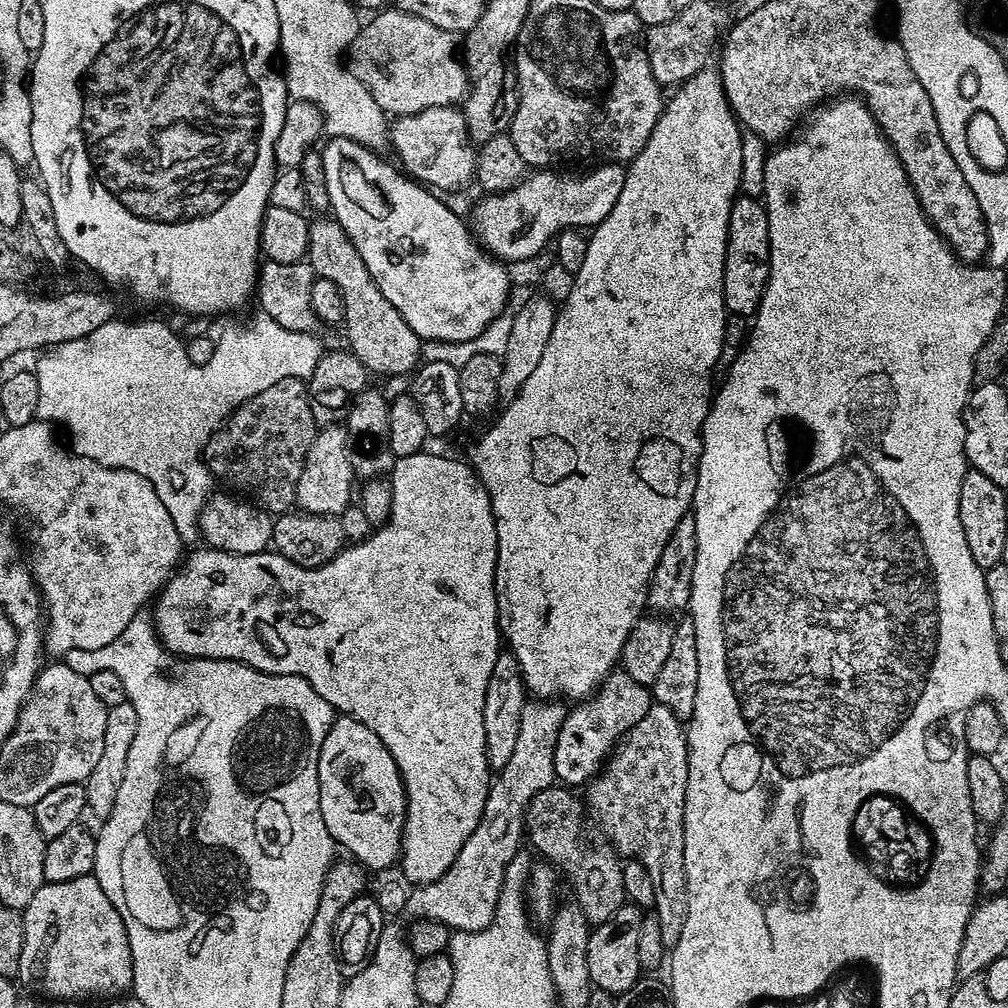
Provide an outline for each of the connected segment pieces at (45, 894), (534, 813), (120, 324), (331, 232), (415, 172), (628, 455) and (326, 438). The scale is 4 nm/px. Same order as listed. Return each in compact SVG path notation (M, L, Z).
M95 875L74 878L70 882L54 882L53 884L45 882L38 890L38 894L34 894L34 898L30 898L30 902L27 908L23 909L22 915L24 918L24 945L22 946L22 962L20 963L18 980L21 985L24 983L32 991L29 993L40 998L49 996L52 1000L101 1000L104 1002L109 998L123 997L131 989L134 970L132 969L132 955L130 954L130 942L126 934L126 926L122 922L118 910L114 910L114 902L110 902L110 898L106 898L106 890L102 890L102 886L97 882Z
M553 786L534 794L530 806L526 806L524 831L527 843L532 843L541 852L547 863L555 866L572 883L574 903L586 917L589 925L606 922L626 903L622 860L611 844L588 844L584 837L586 804L575 796L575 791L564 786Z
M256 314L256 317L249 324L244 324L241 328L232 328L229 332L224 332L221 336L218 336L215 341L213 358L204 365L198 365L192 364L188 359L185 341L179 340L162 321L140 320L137 324L127 324L124 320L113 318L107 320L102 326L98 326L98 330L94 330L77 340L62 342L49 347L41 355L45 356L34 365L34 371L38 378L38 410L36 415L39 419L46 420L53 426L61 424L68 431L69 438L72 439L70 448L76 455L82 458L90 458L107 468L134 470L134 474L142 474L146 477L150 486L154 486L154 490L158 490L158 498L162 498L162 506L166 506L166 510L170 512L170 518L174 520L174 526L178 530L181 541L188 542L188 540L197 539L200 511L204 509L204 503L208 501L209 495L213 491L214 477L202 459L206 442L244 400L254 398L254 394L262 394L262 390L270 390L270 386L274 386L274 382L282 382L282 378L298 378L307 381L308 377L314 374L314 366L318 366L322 355L322 347L320 348L318 337L319 335L311 332L286 330L286 326L278 326L278 322L274 322L274 318Z
M316 218L311 221L306 260L319 279L329 280L338 286L344 299L342 331L348 335L347 347L356 355L358 362L362 362L362 366L375 375L377 372L380 376L407 377L422 360L420 336L414 334L406 318L402 318L402 314L386 302L382 290L378 290L378 282L370 278L370 270L366 270L362 254L358 254L354 242L350 242L346 230L342 230L336 219Z
M430 106L413 116L395 117L390 124L390 148L396 151L395 159L407 175L432 190L460 188L473 179L477 149L471 143L464 113L456 106Z
M700 71L691 76L687 82L679 85L673 92L676 93L667 97L664 112L658 118L658 122L654 126L646 146L642 146L642 150L627 165L624 181L622 182L622 194L618 194L618 202L614 202L614 210L610 210L610 214L606 214L604 221L591 229L588 236L588 245L586 246L586 259L582 261L582 270L578 270L571 277L572 289L569 290L568 297L564 300L564 308L562 304L562 307L557 311L554 330L550 330L550 338L546 341L546 351L542 354L538 367L534 369L534 374L530 374L530 378L526 378L526 382L522 382L516 397L503 405L504 413L481 434L480 441L469 450L468 456L466 455L467 463L488 492L488 497L492 503L492 513L496 519L496 541L498 542L498 550L496 551L496 605L498 606L500 634L507 651L511 652L512 657L518 662L525 689L536 698L563 698L565 701L572 700L568 702L579 702L593 695L596 689L600 687L600 683L621 663L620 655L624 649L626 638L633 626L636 625L637 620L645 615L648 602L648 586L652 583L654 566L658 566L658 558L662 558L662 550L666 547L666 542L670 542L670 534L674 534L674 526L678 526L678 522L689 515L692 507L692 499L696 489L696 475L700 465L700 442L704 430L704 419L708 413L708 408L712 405L714 395L714 380L712 384L712 376L714 377L716 364L722 354L724 327L730 315L728 307L724 304L722 278L724 277L724 267L726 266L726 242L728 241L730 206L736 201L736 197L740 192L742 142L744 141L744 136L736 115L733 114L731 106L728 105L719 71Z
M343 423L325 424L306 450L302 478L298 478L296 504L305 512L323 516L339 516L354 500L354 473L348 453L348 429Z

